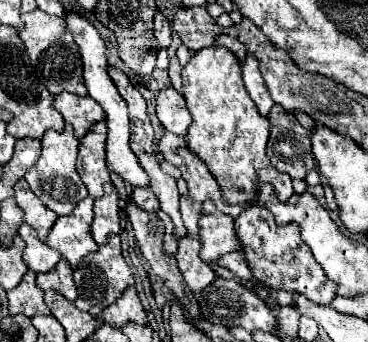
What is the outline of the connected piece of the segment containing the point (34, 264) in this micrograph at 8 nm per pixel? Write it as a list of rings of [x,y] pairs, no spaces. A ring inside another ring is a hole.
[[[25,222],[21,224],[19,236],[27,242],[27,248],[23,252],[23,260],[29,266],[29,270],[33,270],[33,272],[49,272],[49,270],[53,270],[57,266],[61,256],[57,256],[57,252],[53,252],[53,248],[49,248],[45,242],[41,242],[37,238],[37,232],[29,224],[25,224]]]

